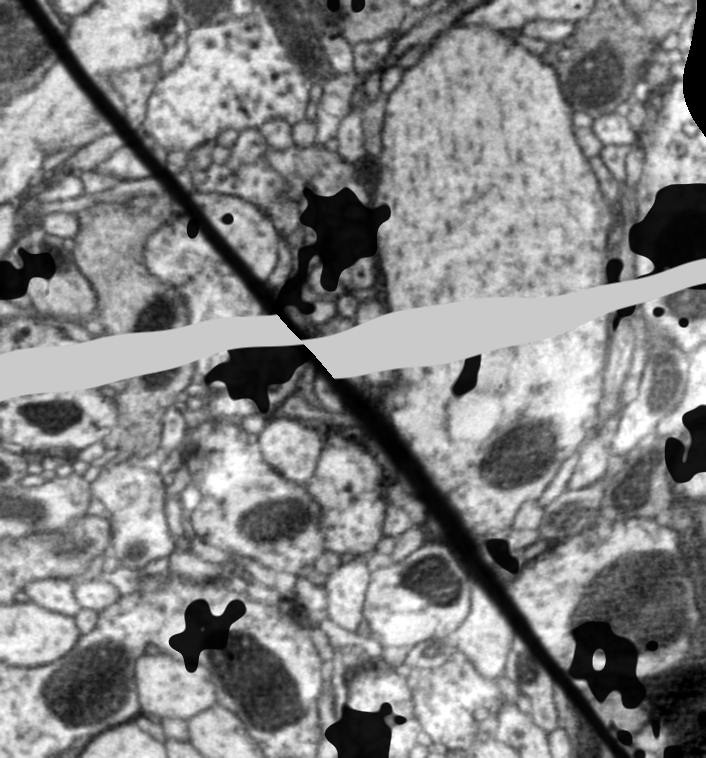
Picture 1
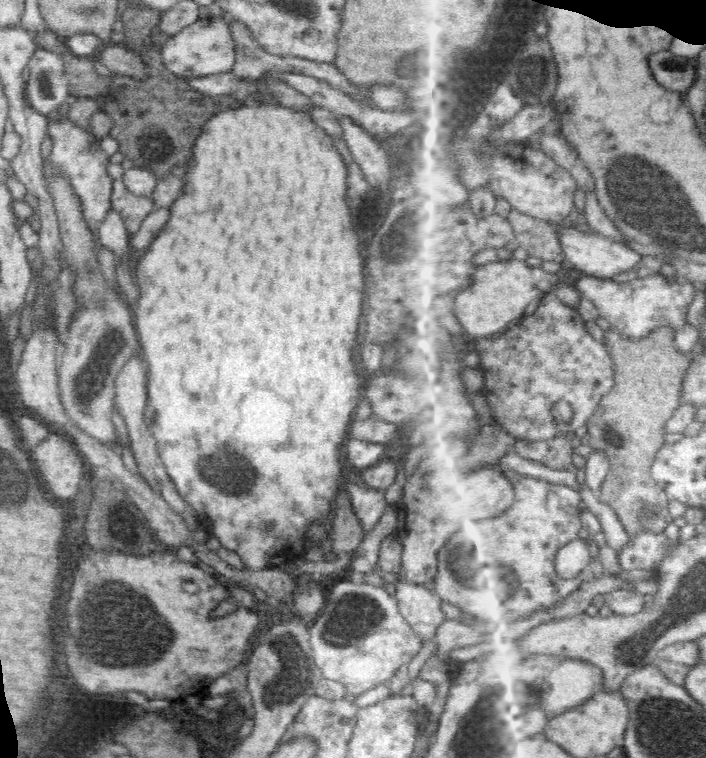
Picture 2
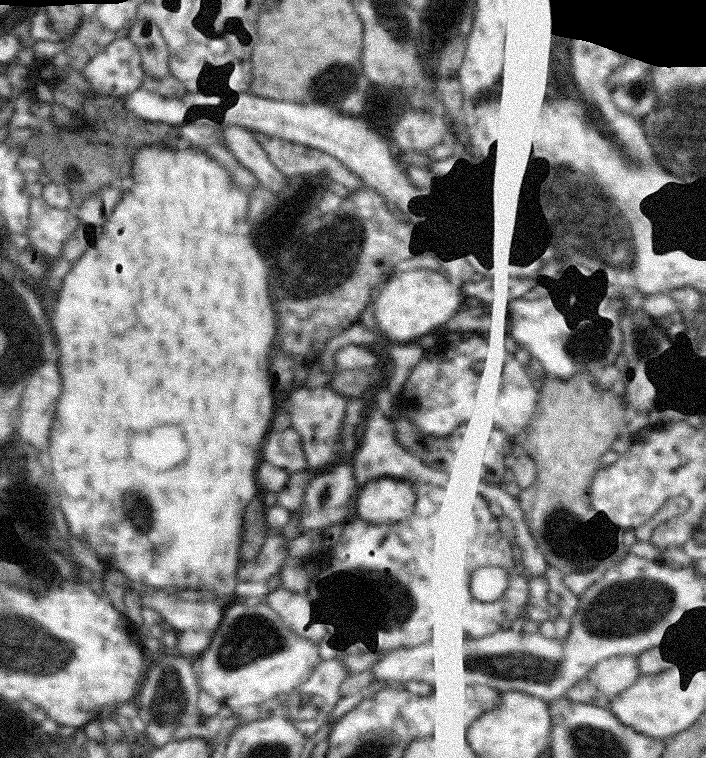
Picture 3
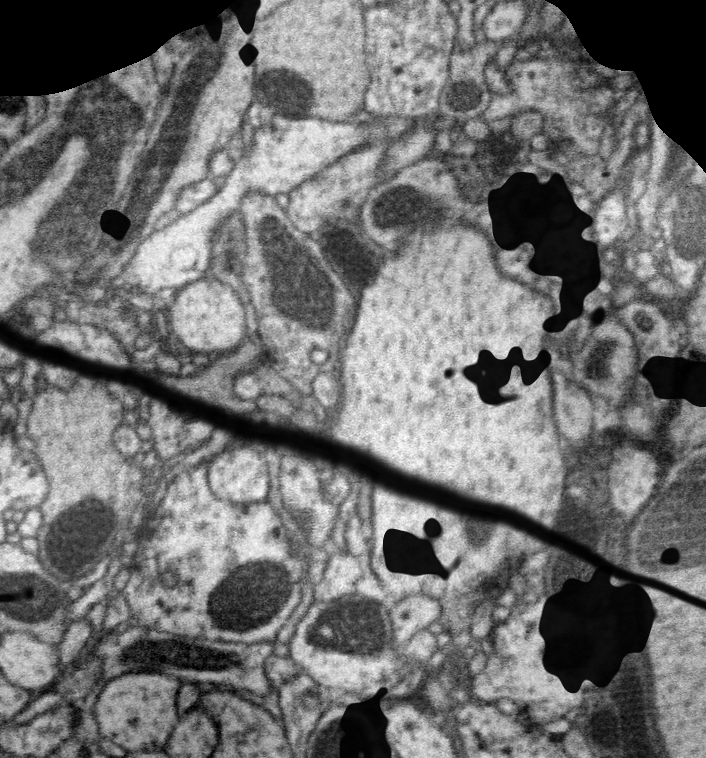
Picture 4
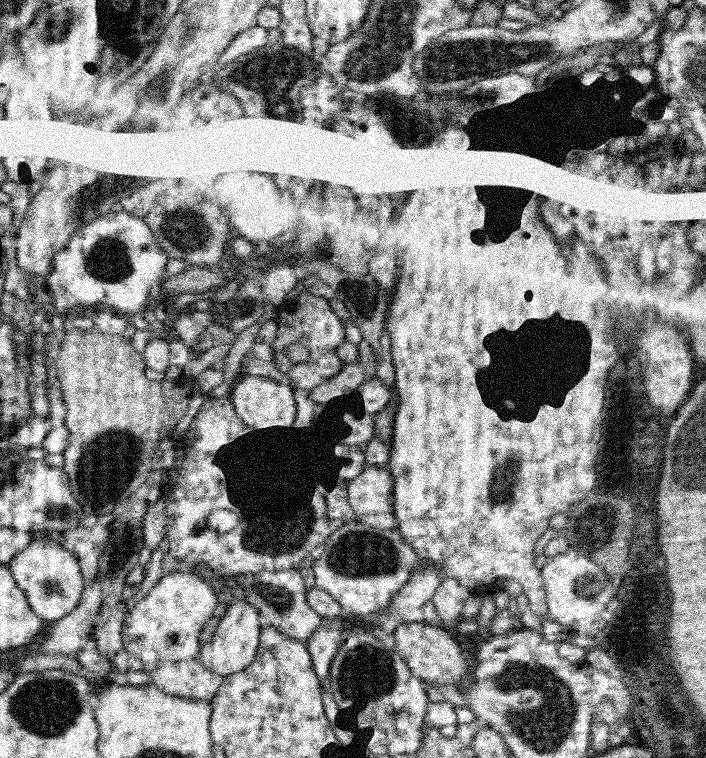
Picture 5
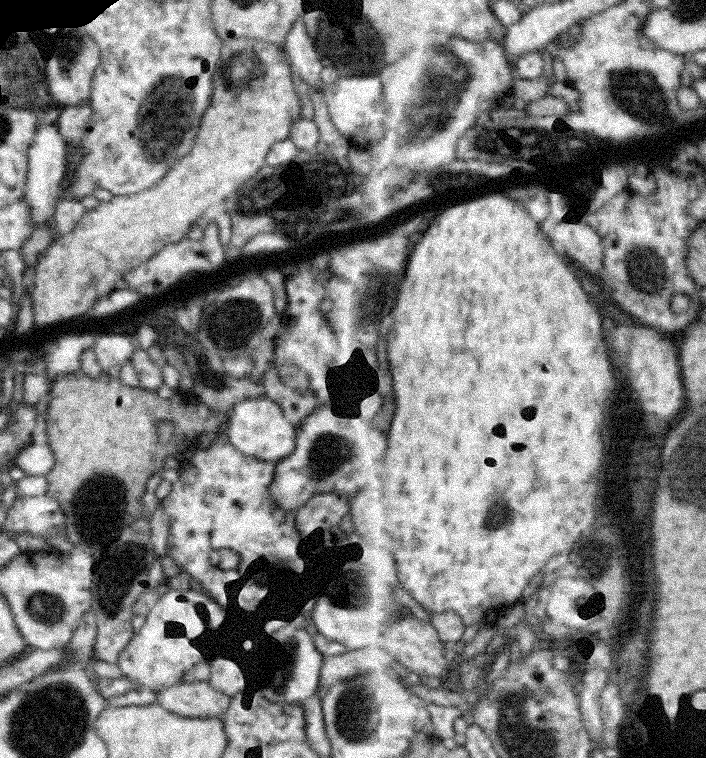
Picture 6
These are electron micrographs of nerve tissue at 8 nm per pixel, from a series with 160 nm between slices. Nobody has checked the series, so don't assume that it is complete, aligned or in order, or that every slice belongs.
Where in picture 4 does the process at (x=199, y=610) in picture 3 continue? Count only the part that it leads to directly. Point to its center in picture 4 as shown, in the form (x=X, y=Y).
(x=413, y=614)

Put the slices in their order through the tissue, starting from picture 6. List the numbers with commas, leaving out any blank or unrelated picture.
6, 5, 4, 3, 2, 1

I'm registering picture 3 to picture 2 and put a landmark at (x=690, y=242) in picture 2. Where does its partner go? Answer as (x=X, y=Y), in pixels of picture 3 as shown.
(x=627, y=263)

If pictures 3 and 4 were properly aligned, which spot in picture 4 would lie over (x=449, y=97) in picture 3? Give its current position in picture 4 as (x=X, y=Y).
(x=166, y=110)

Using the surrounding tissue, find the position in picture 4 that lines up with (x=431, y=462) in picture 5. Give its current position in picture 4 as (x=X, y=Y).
(x=404, y=521)

